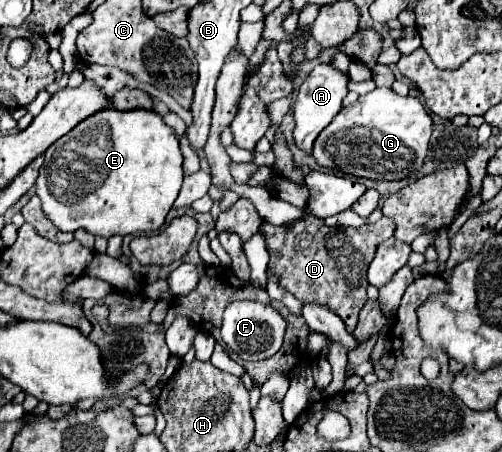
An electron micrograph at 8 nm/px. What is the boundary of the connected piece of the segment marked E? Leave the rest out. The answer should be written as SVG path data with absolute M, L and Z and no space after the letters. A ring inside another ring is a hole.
M106 106L106 110L98 110L98 114L92 114L90 118L86 118L82 124L78 124L74 130L70 130L66 136L62 136L60 140L56 140L56 142L46 150L46 154L44 154L44 164L42 164L40 176L38 176L38 180L36 180L36 194L38 194L40 200L42 200L42 210L46 212L46 216L54 222L56 228L60 228L60 230L64 230L64 232L74 232L74 230L78 230L78 228L84 228L84 230L88 230L90 234L94 234L94 236L104 236L104 238L110 238L110 236L114 236L114 234L126 236L126 234L138 234L138 232L154 232L154 230L158 230L158 228L164 224L164 220L166 220L166 216L168 216L168 212L170 212L170 208L172 208L172 204L174 204L174 200L176 200L176 196L178 196L178 190L180 190L182 180L184 180L182 162L184 162L184 156L182 156L182 152L180 152L180 142L178 142L178 138L176 138L176 132L174 132L174 128L170 128L170 126L164 122L164 118L162 118L156 110L124 110L124 112L122 112L122 110L114 110L112 106ZM72 148L82 148L82 154L80 154L80 156L72 154Z

